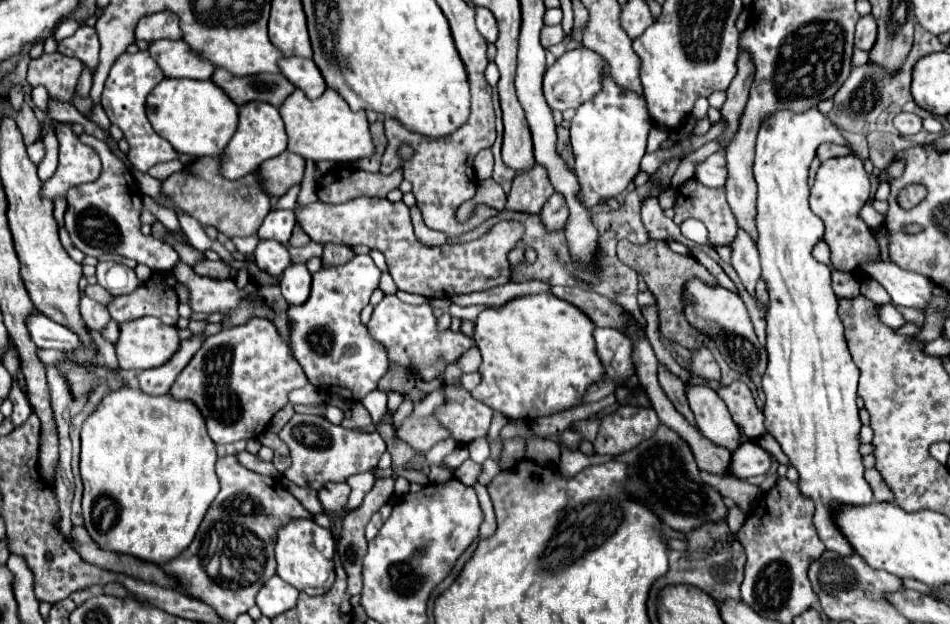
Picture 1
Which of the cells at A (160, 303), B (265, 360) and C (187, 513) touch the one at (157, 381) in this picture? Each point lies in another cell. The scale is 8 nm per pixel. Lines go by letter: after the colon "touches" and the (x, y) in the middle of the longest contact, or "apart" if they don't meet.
A: apart
B: touches (186, 365)
C: touches (151, 395)

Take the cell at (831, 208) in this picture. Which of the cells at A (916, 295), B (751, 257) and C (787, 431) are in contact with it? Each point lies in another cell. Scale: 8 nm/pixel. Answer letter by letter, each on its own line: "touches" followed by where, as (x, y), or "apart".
A: touches (864, 260)
B: apart
C: touches (815, 213)

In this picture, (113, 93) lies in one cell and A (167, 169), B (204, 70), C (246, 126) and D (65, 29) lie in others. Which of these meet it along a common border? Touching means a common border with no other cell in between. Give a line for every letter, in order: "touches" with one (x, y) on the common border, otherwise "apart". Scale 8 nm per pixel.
A: touches (162, 162)
B: touches (156, 62)
C: apart
D: apart

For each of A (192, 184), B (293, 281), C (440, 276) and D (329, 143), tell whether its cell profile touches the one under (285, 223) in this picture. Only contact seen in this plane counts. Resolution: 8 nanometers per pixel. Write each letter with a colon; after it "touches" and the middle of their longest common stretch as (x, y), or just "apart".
A: touches (262, 221)
B: apart
C: touches (295, 217)
D: apart

